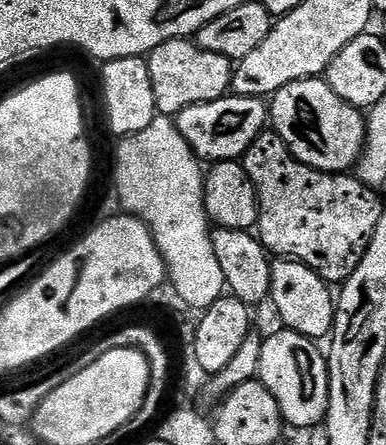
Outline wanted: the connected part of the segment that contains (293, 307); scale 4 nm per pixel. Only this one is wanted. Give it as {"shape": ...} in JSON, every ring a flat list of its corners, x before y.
{"shape":[[286,258,274,259,270,268,271,294,270,303,288,331,299,333,316,342,330,337,335,326,335,306,337,303,334,291,326,280,320,278,311,267,297,260]]}

